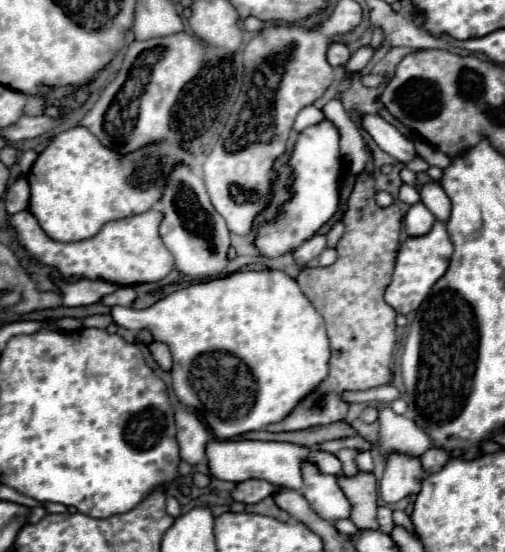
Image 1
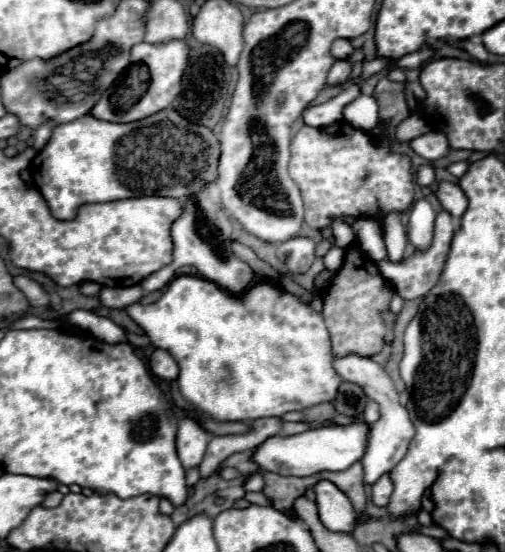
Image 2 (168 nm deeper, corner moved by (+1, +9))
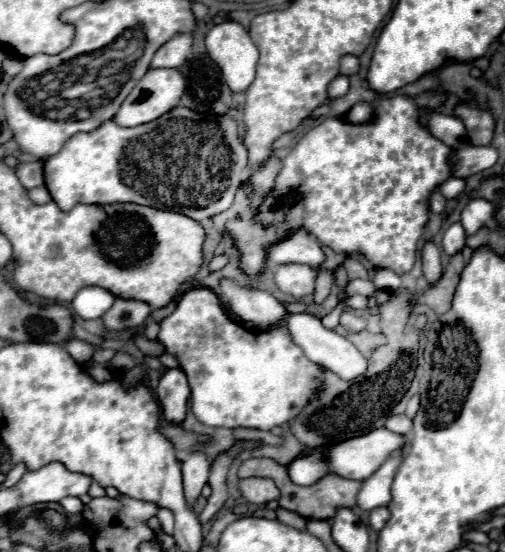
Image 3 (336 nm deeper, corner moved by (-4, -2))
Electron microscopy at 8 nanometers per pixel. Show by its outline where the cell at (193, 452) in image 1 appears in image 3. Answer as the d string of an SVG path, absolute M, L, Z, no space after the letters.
M192 452L186 460L182 460L182 482L184 482L184 498L192 508L198 500L204 484L208 482L210 462L202 452Z

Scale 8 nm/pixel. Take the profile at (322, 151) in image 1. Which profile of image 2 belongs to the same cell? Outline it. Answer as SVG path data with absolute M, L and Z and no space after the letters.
M331 217L331 231L335 235L335 245L341 249L345 249L355 239L351 227L341 217Z

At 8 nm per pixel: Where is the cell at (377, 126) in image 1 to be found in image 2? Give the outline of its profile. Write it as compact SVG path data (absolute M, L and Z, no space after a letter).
M429 131L425 135L419 135L419 137L411 139L411 149L427 161L435 161L435 159L447 155L449 145L447 145L447 139L443 137L443 133Z

